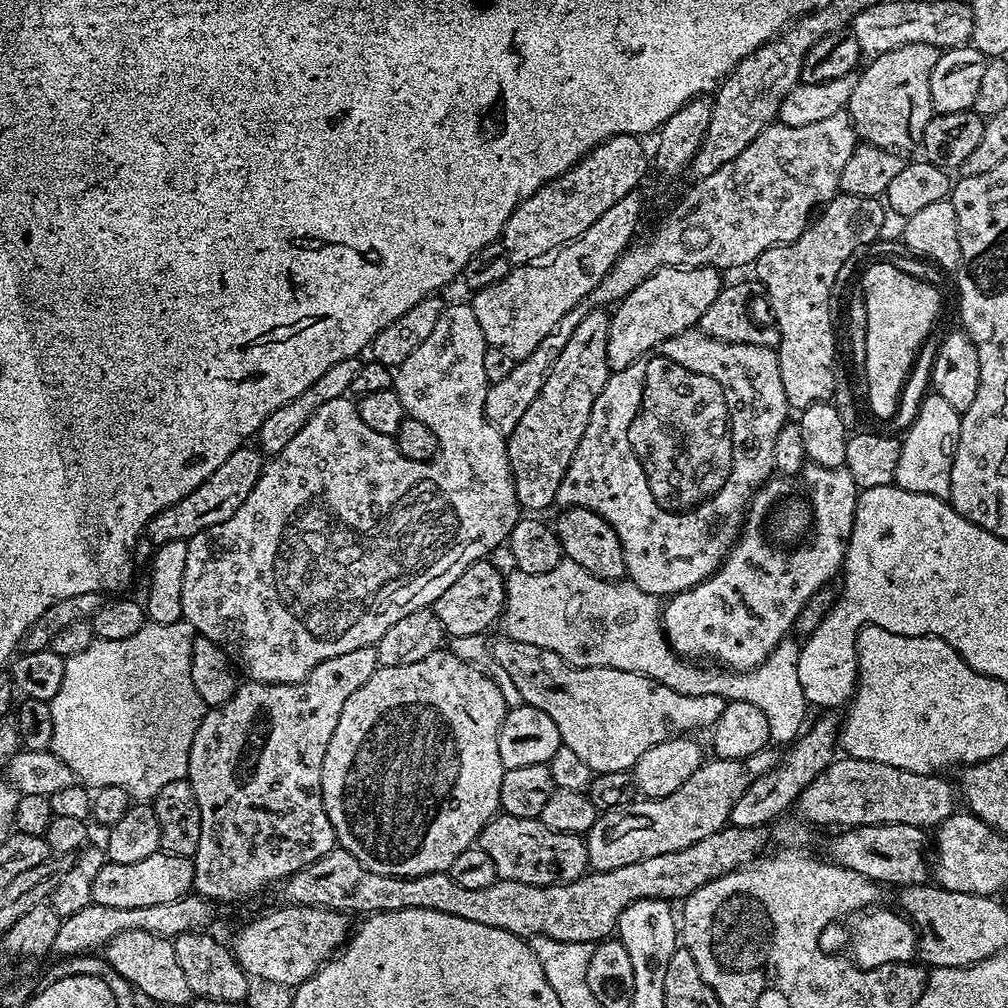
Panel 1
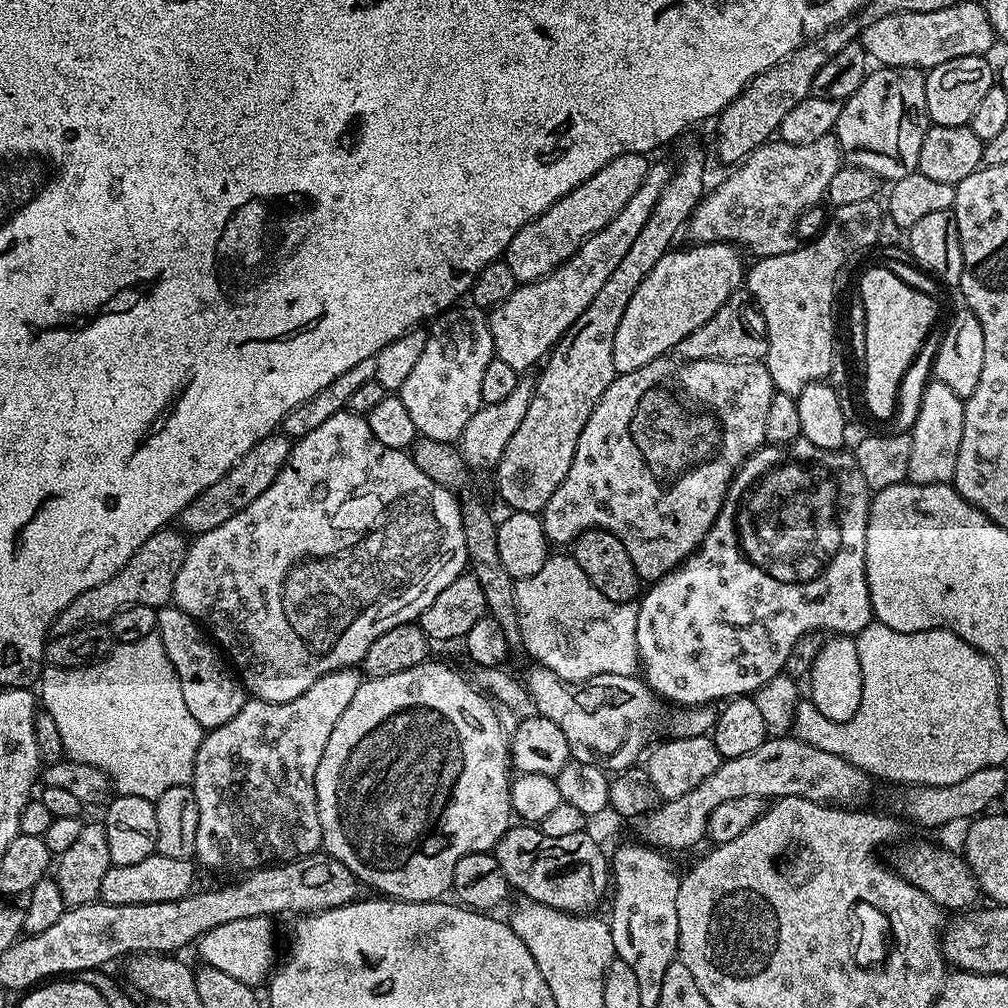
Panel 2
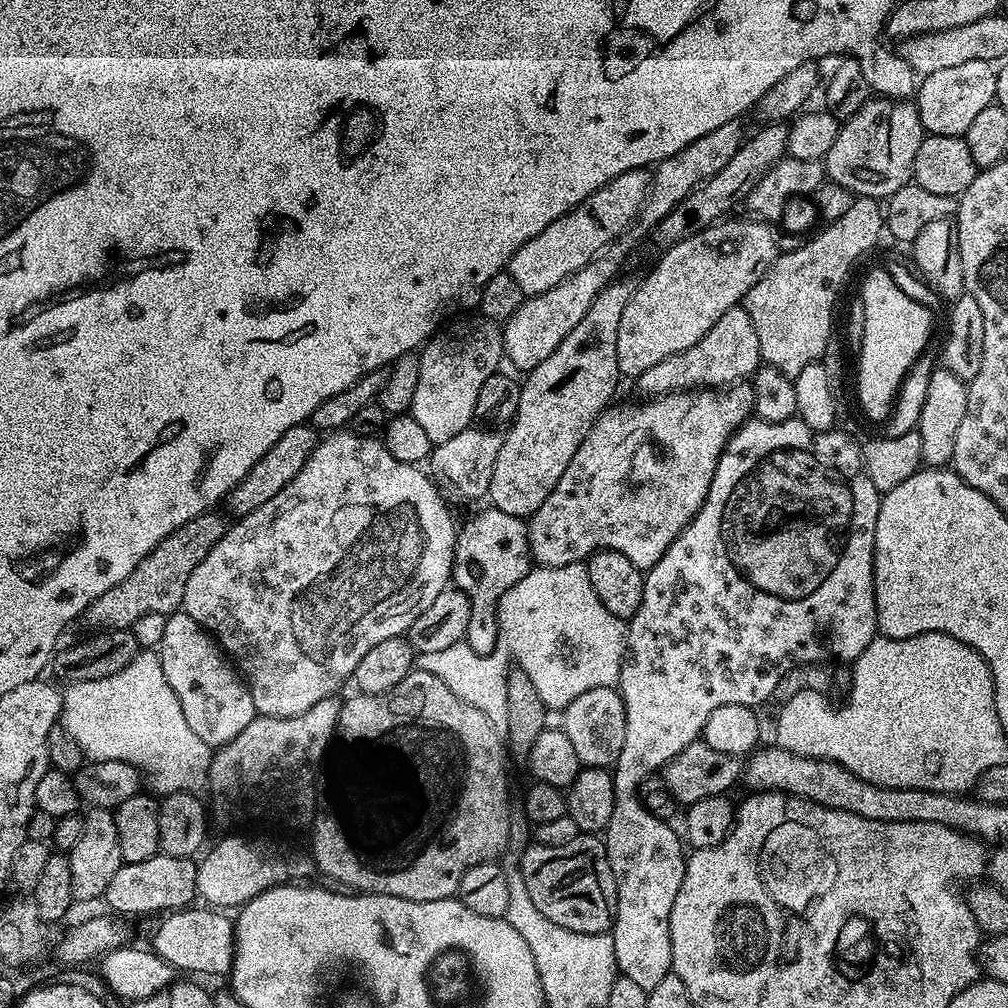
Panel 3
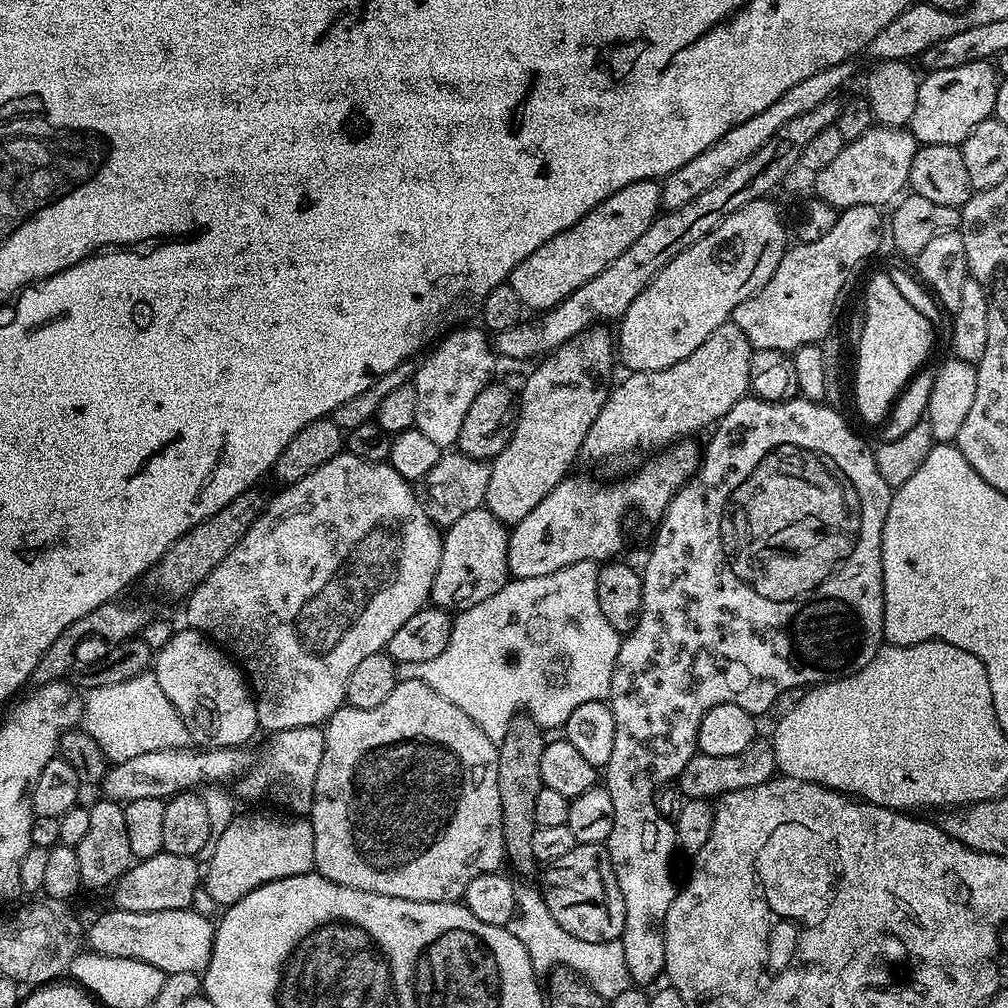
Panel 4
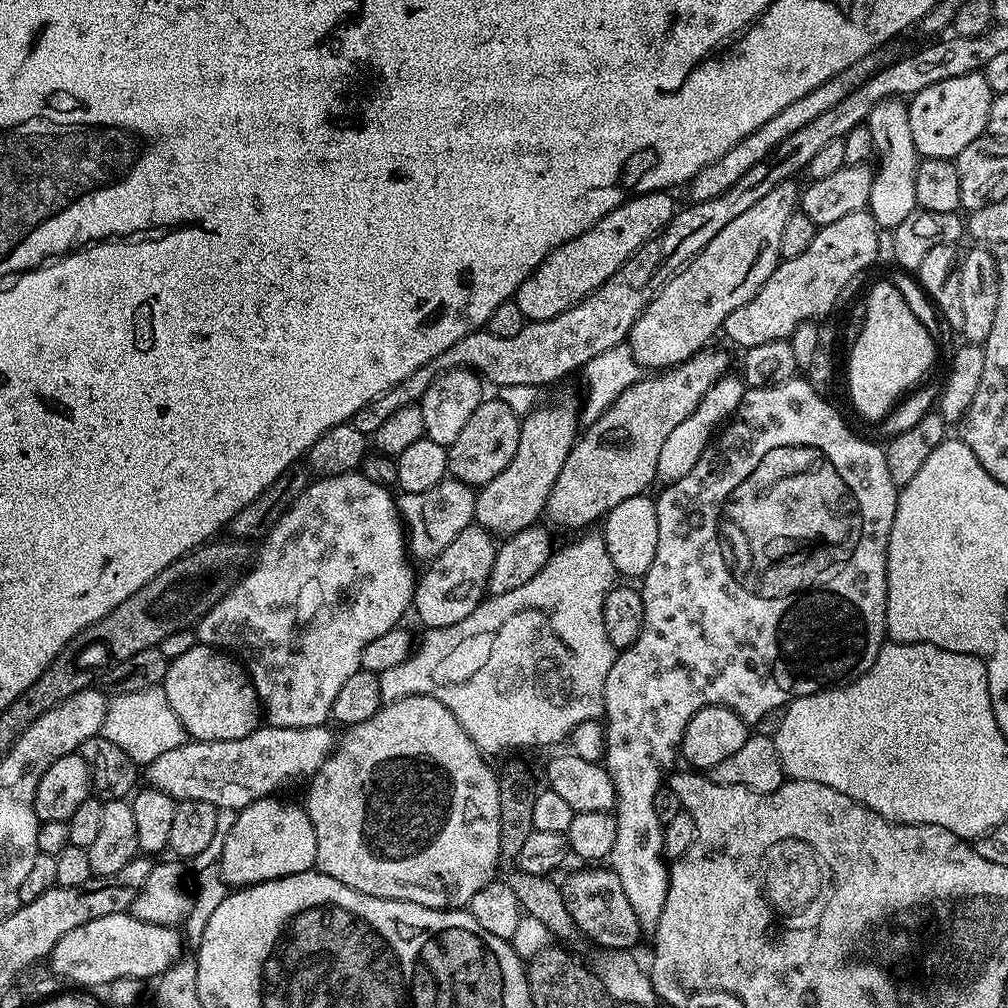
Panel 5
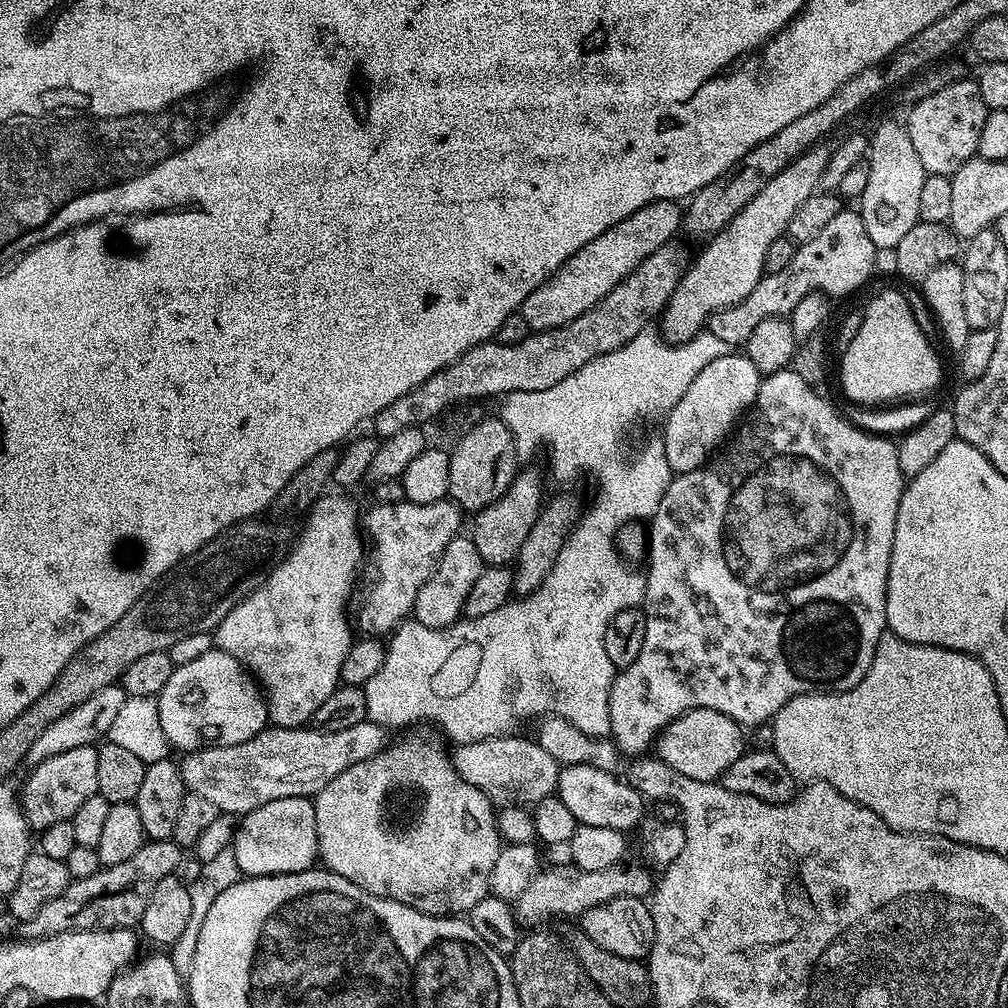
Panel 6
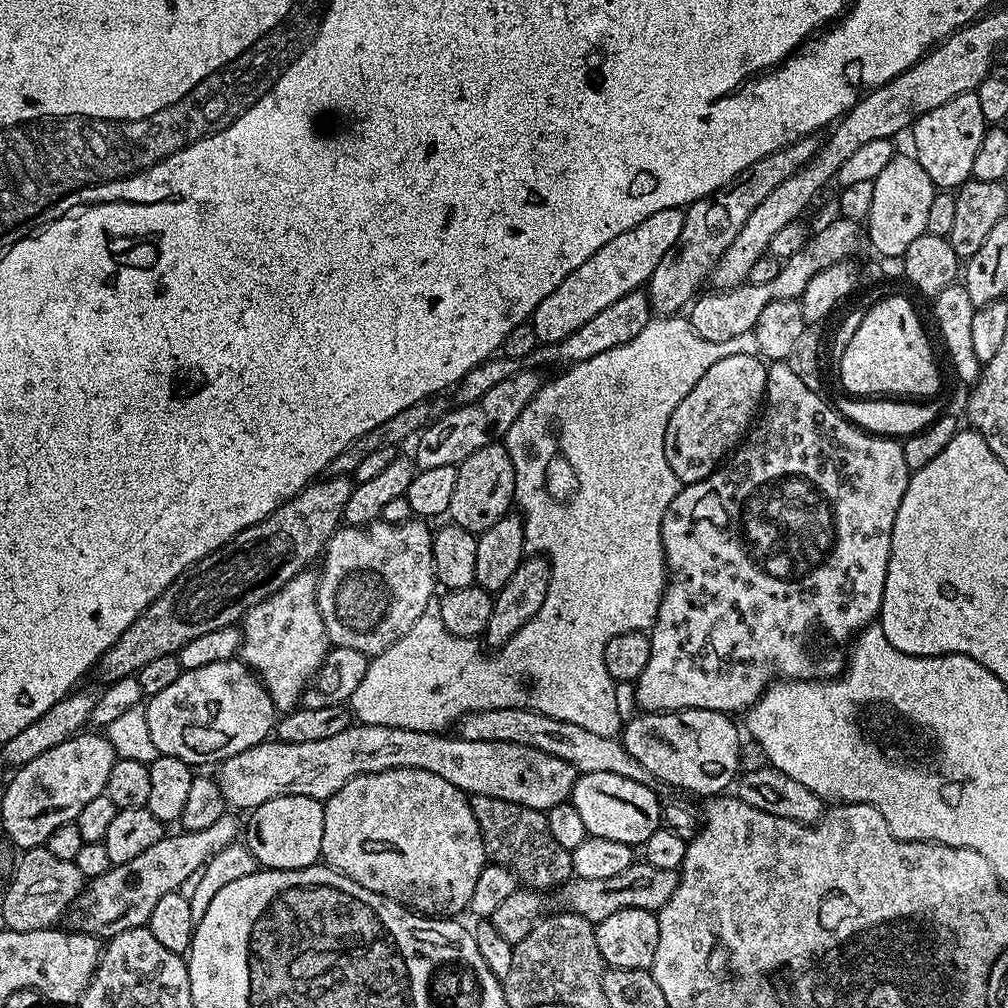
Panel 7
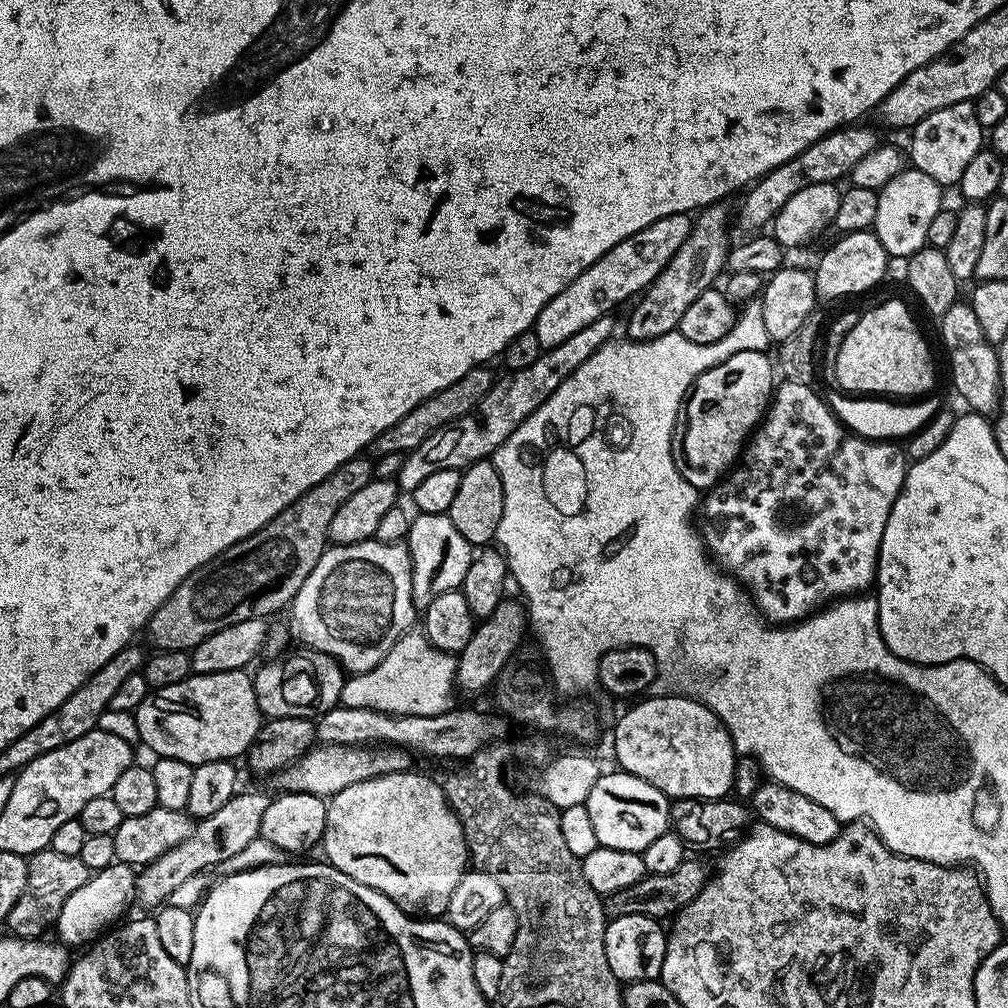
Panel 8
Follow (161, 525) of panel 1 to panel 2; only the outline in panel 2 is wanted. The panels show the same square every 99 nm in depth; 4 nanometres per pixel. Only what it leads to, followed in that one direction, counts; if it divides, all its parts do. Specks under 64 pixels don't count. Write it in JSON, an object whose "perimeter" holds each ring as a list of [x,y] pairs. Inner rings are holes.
{"perimeter":[[[273,434],[259,440],[229,472],[214,482],[214,486],[202,490],[194,502],[185,506],[178,517],[179,527],[185,533],[198,537],[203,532],[222,526],[222,522],[234,518],[234,514],[246,510],[246,506],[250,506],[250,502],[259,498],[270,487],[270,482],[278,478],[282,466],[286,466],[288,456],[292,453],[292,445],[293,441],[283,434]]]}

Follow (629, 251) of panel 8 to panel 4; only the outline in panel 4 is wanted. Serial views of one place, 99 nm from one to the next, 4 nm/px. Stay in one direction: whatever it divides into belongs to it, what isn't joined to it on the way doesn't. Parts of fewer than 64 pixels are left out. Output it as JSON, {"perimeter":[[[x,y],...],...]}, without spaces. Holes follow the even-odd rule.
{"perimeter":[[[643,180],[622,186],[622,190],[610,194],[606,202],[594,206],[590,214],[570,226],[570,230],[562,230],[562,234],[550,238],[550,242],[542,242],[530,258],[523,260],[509,274],[506,283],[518,293],[518,298],[522,298],[525,309],[532,311],[533,308],[533,313],[543,314],[574,294],[574,290],[586,286],[590,278],[602,274],[622,250],[630,250],[661,212],[660,184],[657,181]]]}

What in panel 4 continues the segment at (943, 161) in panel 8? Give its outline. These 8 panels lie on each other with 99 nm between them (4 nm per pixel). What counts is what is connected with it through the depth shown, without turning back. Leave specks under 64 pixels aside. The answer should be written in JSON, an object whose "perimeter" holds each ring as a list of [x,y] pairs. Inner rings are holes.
{"perimeter":[[[975,60],[950,70],[929,71],[927,75],[920,81],[918,106],[914,106],[910,125],[912,135],[921,145],[963,145],[974,126],[992,116],[998,83],[997,69],[987,60]]]}

